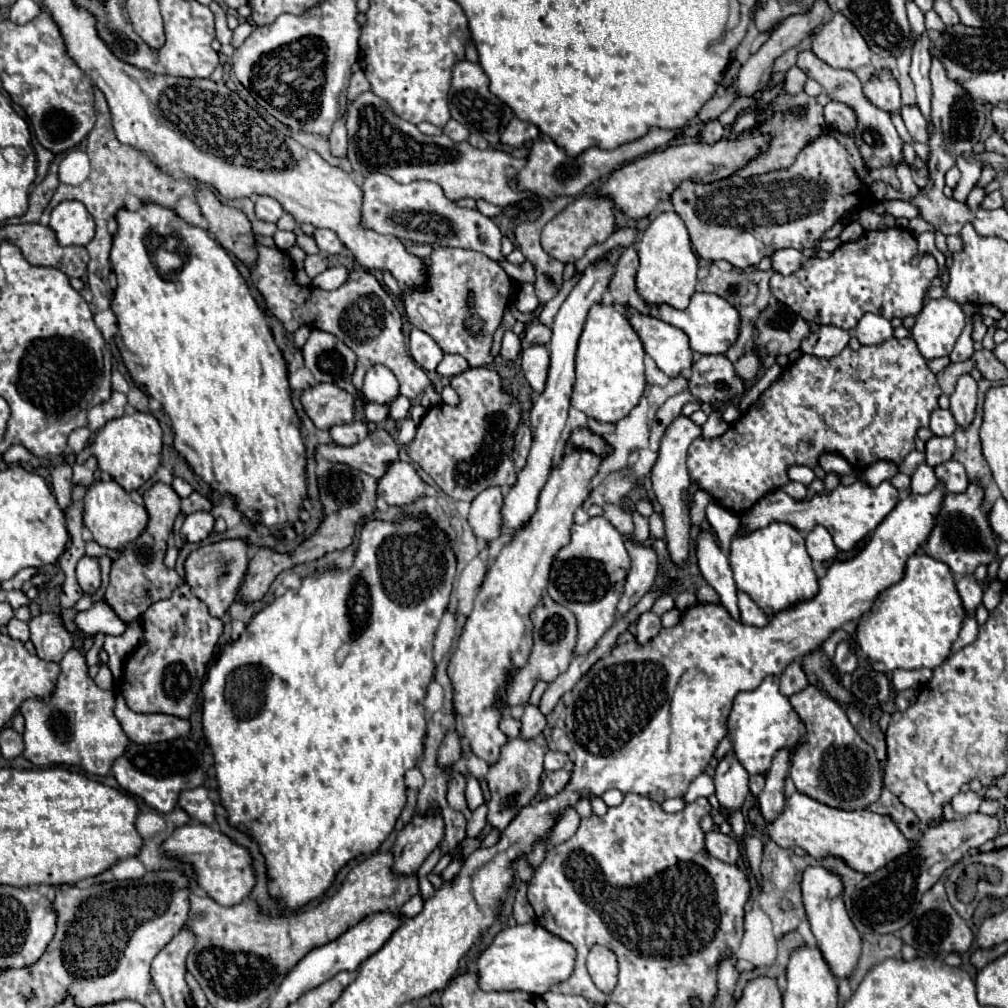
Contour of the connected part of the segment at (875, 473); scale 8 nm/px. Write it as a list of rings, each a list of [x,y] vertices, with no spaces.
[[[878,461],[874,465],[870,465],[868,469],[864,469],[858,479],[862,479],[866,485],[870,487],[878,487],[882,481],[890,481],[894,475],[898,475],[898,467],[894,463],[888,461]]]

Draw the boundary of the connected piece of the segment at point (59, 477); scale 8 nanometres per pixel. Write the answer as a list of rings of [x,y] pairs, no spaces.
[[[58,465],[58,467],[52,469],[52,491],[56,495],[60,509],[64,509],[64,507],[68,507],[68,503],[72,503],[70,479],[72,479],[72,467],[70,465]]]

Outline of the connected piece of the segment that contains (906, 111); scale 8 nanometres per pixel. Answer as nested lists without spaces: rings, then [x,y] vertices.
[[[904,105],[904,107],[902,107],[902,119],[904,119],[906,129],[908,129],[908,133],[912,135],[914,143],[926,143],[926,141],[928,141],[926,119],[922,117],[918,105]]]

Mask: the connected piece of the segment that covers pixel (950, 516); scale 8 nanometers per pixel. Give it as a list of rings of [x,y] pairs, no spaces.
[[[970,483],[964,495],[948,493],[934,525],[934,531],[926,545],[922,547],[924,553],[944,561],[952,573],[956,575],[970,575],[978,565],[990,565],[996,559],[996,535],[988,527],[986,511],[980,511],[980,499],[984,499],[984,489],[978,483]]]

